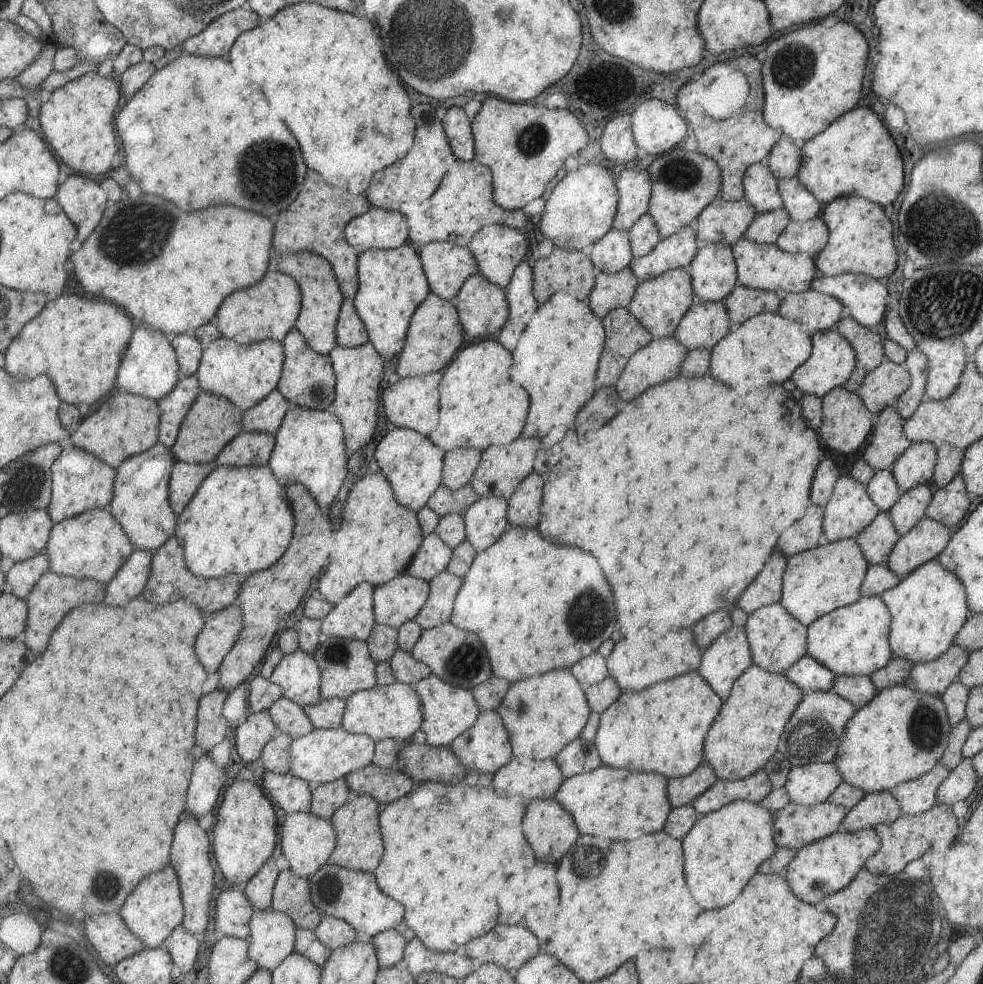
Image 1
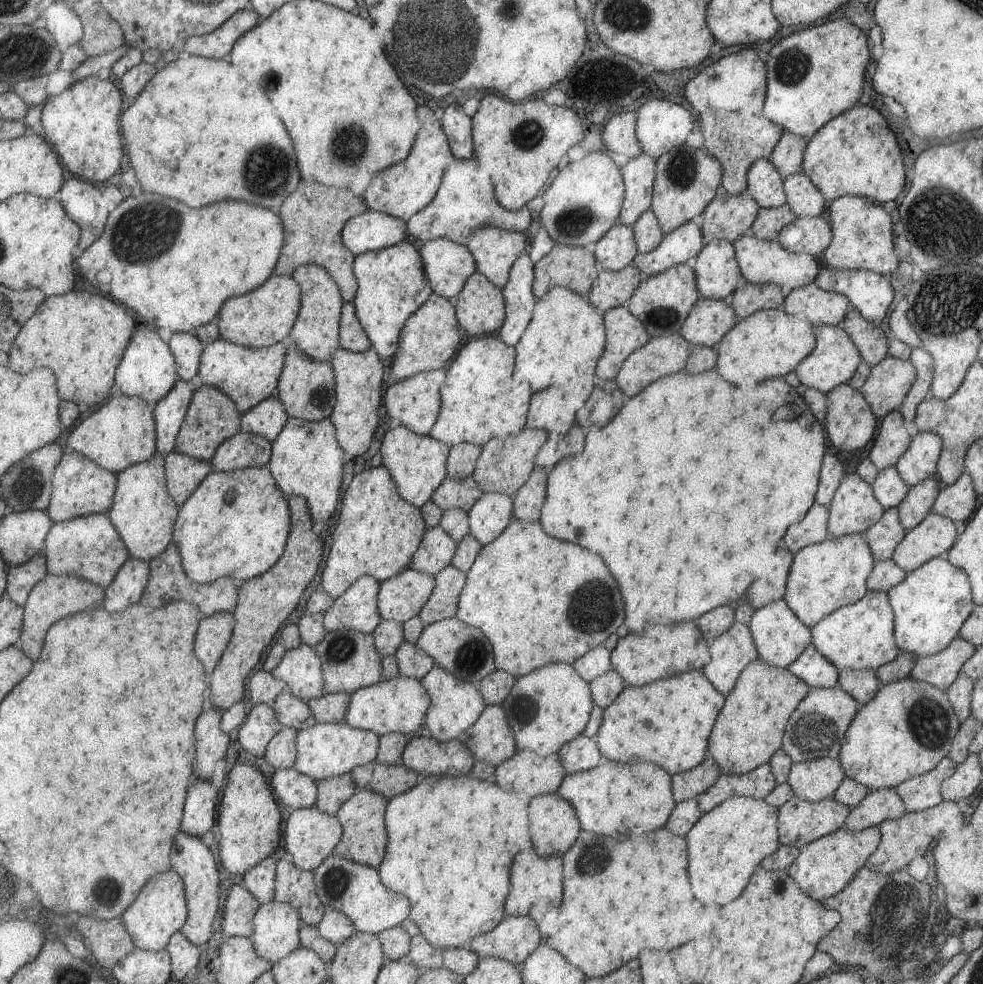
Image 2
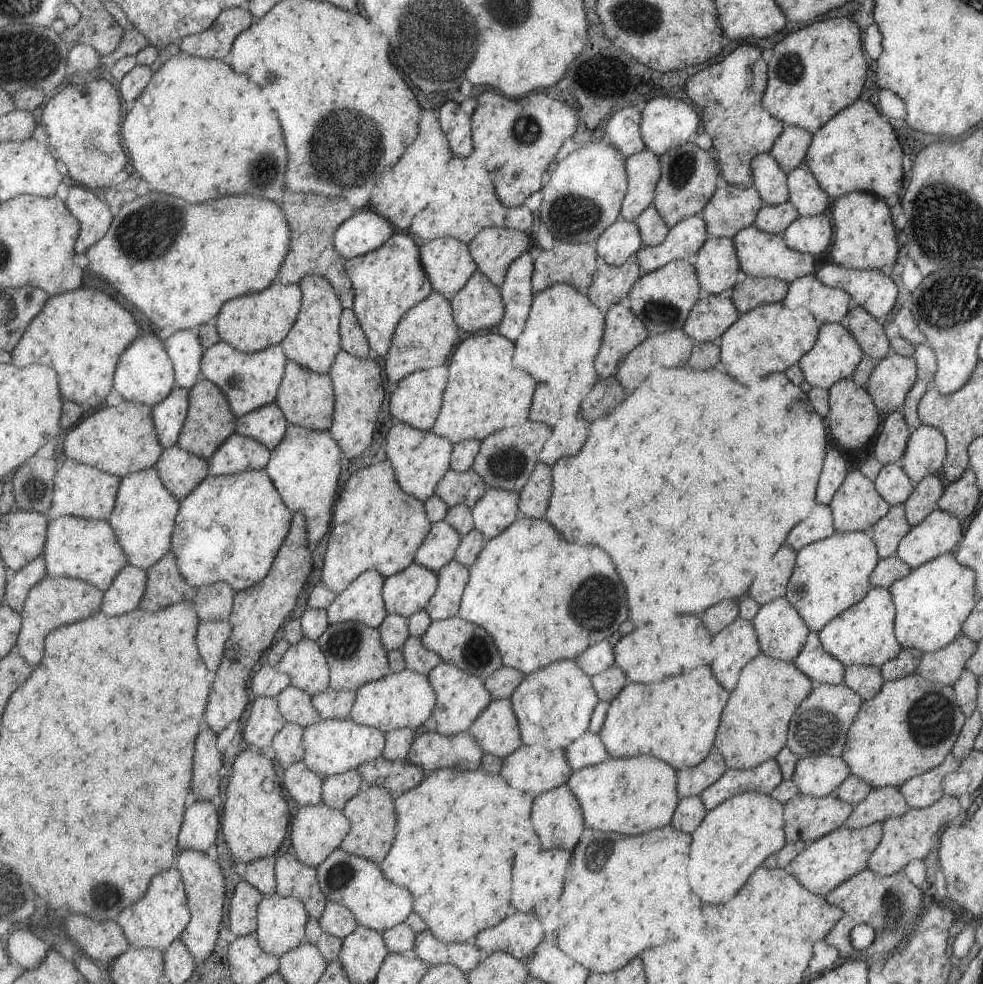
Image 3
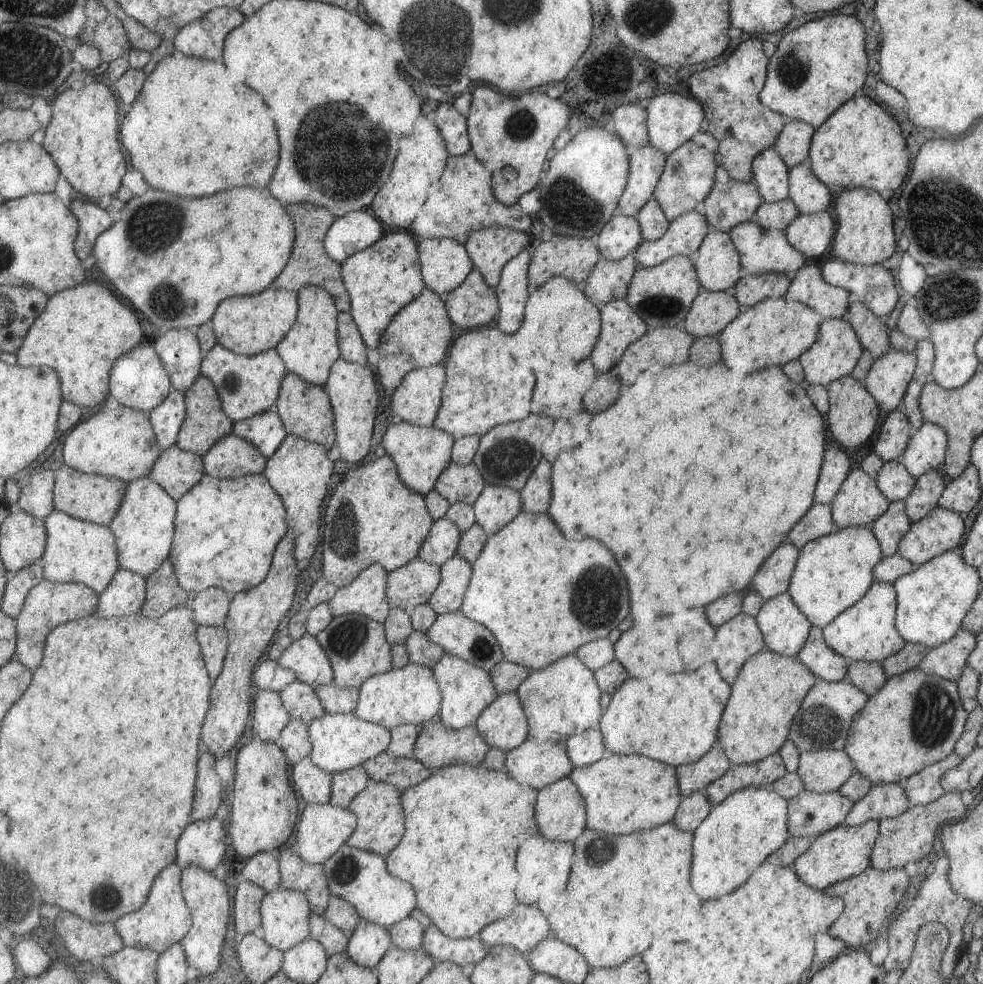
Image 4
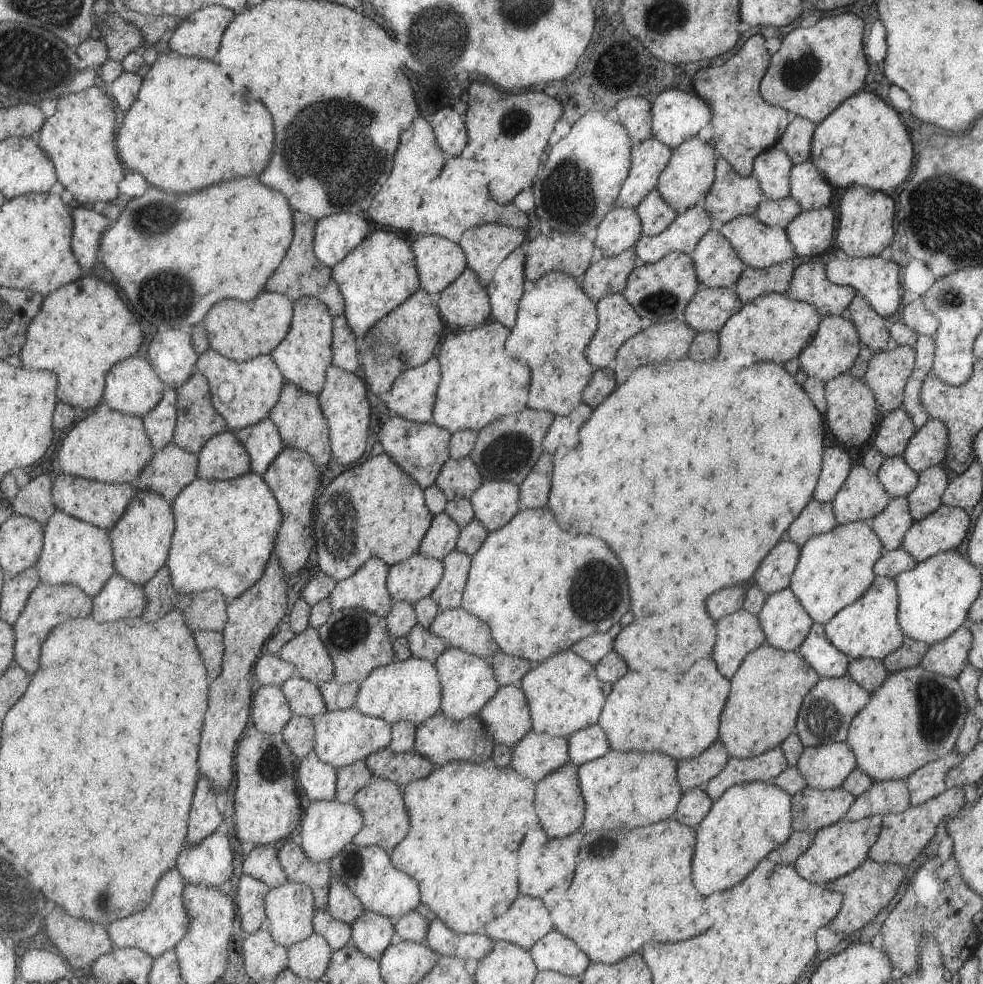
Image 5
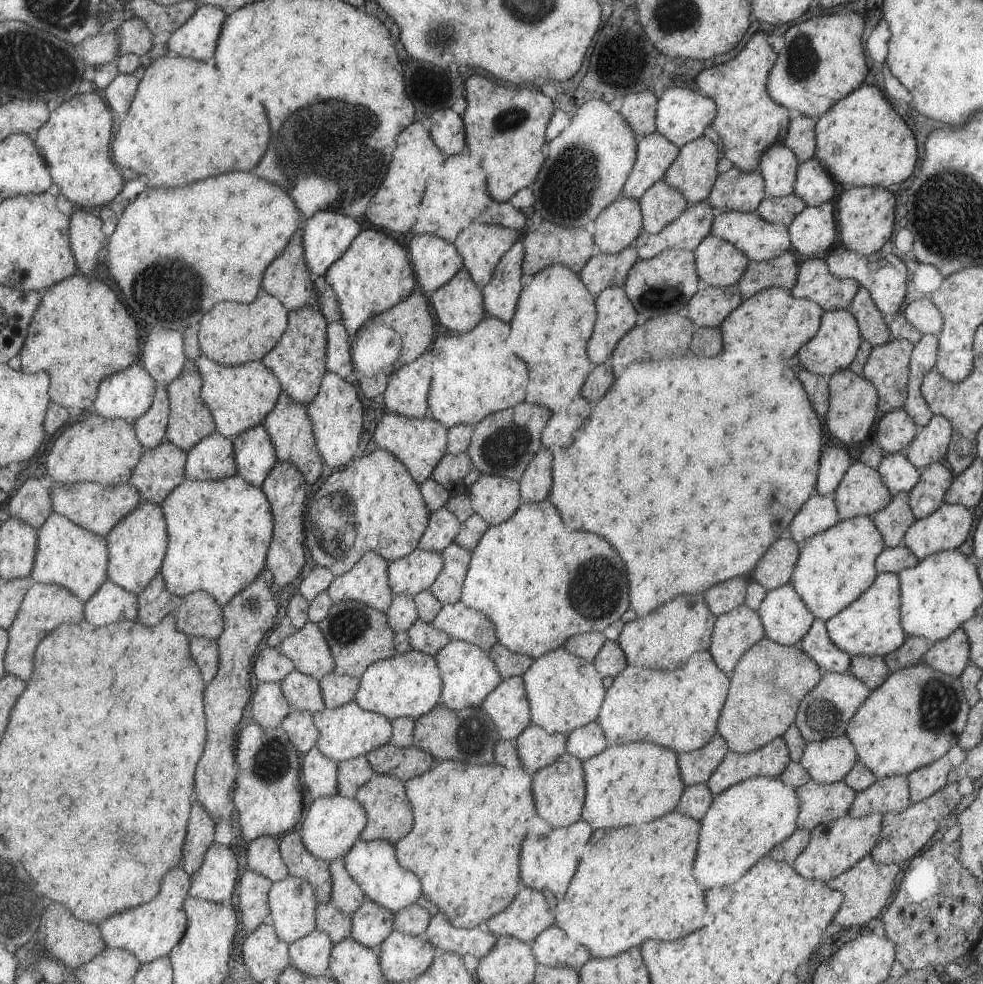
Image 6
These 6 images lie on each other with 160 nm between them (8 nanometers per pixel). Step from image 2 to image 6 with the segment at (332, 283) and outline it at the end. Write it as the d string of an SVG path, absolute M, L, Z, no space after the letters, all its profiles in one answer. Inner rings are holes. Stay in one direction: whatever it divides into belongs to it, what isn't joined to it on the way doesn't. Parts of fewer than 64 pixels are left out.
M301 307L288 311L287 328L277 341L277 346L263 358L268 366L280 378L281 386L294 401L307 406L319 392L324 373L327 372L325 358L327 354L327 322L319 309Z

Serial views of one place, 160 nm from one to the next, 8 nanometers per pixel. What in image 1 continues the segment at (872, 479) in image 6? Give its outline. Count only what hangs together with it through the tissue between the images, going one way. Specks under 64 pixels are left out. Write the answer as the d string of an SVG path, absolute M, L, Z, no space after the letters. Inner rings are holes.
M839 476L825 503L822 529L826 542L853 538L880 511L867 496L866 485L851 477Z

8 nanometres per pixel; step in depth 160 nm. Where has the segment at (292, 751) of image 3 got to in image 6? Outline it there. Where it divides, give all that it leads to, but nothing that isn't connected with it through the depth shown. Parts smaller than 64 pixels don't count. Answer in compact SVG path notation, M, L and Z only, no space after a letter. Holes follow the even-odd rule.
M292 711L280 722L293 746L304 755L316 746L320 733L309 711Z

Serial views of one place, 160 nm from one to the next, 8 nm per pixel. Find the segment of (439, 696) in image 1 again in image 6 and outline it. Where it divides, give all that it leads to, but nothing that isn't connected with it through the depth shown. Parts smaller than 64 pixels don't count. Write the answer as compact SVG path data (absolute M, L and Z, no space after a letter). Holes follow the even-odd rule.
M451 639L433 657L442 682L441 705L451 710L460 711L465 707L479 709L483 699L502 681L488 652L471 643Z

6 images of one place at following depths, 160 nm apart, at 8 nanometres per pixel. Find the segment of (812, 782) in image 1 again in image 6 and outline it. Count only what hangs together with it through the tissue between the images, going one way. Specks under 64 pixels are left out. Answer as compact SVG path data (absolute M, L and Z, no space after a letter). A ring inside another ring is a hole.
M846 735L807 743L798 760L810 780L822 785L842 781L857 761L855 747Z

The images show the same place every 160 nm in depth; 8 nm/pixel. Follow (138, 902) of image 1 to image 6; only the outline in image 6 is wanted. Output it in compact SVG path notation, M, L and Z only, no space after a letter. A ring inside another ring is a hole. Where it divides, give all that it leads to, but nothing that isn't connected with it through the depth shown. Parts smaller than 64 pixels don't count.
M173 868L165 876L160 894L152 902L115 914L98 923L105 944L108 948L133 952L142 965L170 955L180 945L188 930L188 915L184 904L190 897L191 886L192 876L184 868Z

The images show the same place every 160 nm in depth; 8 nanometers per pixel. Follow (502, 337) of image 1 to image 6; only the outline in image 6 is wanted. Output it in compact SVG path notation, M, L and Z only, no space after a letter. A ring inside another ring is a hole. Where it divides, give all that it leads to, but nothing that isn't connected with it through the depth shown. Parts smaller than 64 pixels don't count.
M516 240L497 262L490 281L480 288L486 315L494 317L499 322L509 323L513 318L522 289L519 278L523 276L523 257L523 243Z

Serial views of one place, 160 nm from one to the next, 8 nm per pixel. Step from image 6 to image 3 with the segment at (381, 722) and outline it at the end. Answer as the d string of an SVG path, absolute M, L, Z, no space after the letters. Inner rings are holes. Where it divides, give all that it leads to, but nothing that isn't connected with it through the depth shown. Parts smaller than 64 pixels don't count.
M350 718L320 719L318 723L304 727L303 762L310 771L323 779L329 775L355 769L364 762L376 759L383 752L384 742L384 732L373 727L355 724Z

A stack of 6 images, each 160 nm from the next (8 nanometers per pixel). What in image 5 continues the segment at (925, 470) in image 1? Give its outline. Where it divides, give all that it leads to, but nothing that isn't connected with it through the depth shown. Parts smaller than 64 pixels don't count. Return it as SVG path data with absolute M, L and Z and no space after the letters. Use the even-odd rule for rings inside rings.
M930 417L924 426L917 429L905 448L904 462L919 474L944 461L948 444L948 428L941 420Z

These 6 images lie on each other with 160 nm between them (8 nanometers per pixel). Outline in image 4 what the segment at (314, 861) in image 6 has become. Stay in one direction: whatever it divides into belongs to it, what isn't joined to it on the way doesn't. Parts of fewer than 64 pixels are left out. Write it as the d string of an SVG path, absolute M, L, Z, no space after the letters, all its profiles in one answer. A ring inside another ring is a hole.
M283 848L279 855L280 887L301 891L314 915L322 915L332 895L325 882L322 865L303 862L294 848Z

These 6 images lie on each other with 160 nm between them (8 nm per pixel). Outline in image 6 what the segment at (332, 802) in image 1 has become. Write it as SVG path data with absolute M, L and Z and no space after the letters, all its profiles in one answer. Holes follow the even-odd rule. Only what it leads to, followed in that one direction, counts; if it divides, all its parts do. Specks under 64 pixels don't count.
M364 755L339 763L338 795L354 799L357 789L375 775Z

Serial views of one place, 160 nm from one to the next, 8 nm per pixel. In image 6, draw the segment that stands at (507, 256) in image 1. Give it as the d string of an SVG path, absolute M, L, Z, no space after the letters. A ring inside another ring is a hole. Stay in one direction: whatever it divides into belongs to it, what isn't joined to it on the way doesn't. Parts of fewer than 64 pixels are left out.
M471 223L459 231L452 245L479 288L490 281L497 262L517 240L517 233L516 230L487 223Z

